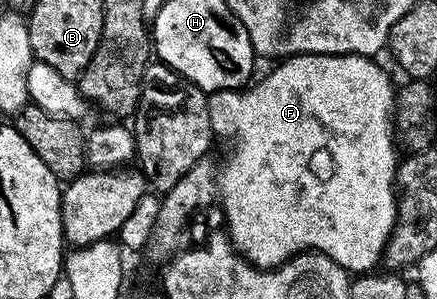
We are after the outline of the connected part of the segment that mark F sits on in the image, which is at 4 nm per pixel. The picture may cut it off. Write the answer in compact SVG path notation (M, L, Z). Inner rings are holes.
M291 53L288 56L264 81L254 88L249 87L244 93L216 91L207 95L207 113L210 114L213 135L217 139L232 138L232 153L229 154L224 169L221 167L218 172L218 188L222 193L222 204L224 200L224 216L228 219L227 235L241 257L260 270L276 270L287 265L297 254L304 254L304 244L309 244L312 250L345 273L371 273L375 269L372 267L381 263L388 239L392 237L392 229L396 227L398 184L396 188L396 144L392 141L392 122L394 123L397 108L397 89L392 89L387 74L376 62L362 56L351 57L345 63L348 64L345 68L316 68L313 72L311 63L313 64L314 58L308 53Z

